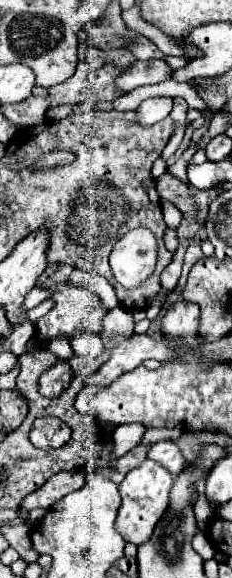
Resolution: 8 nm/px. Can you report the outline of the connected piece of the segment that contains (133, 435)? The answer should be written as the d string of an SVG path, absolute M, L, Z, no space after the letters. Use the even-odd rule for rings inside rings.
M138 423L119 425L114 430L114 454L112 454L112 462L110 462L110 468L114 468L114 460L122 454L126 454L130 448L134 448L136 444L140 444L142 436L146 428Z

